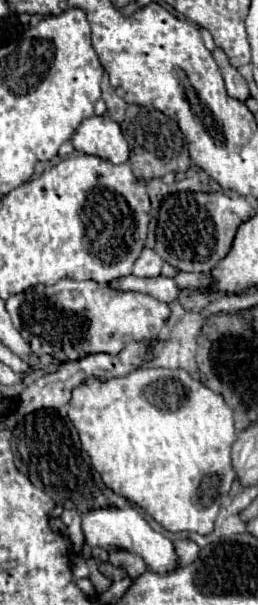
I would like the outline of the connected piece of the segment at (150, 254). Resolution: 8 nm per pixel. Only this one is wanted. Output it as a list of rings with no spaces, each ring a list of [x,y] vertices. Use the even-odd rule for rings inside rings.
[[[144,248],[142,250],[142,256],[136,260],[136,264],[134,264],[134,274],[138,276],[138,278],[156,278],[156,276],[160,276],[160,270],[162,270],[162,260],[160,260],[160,256],[156,256],[156,252],[154,250],[148,250],[148,248]]]

